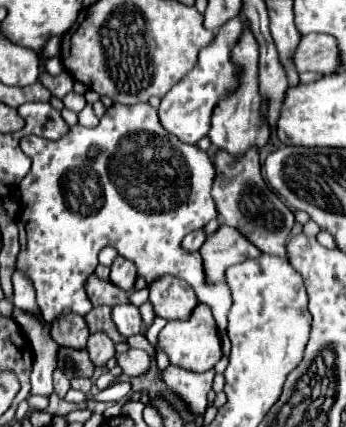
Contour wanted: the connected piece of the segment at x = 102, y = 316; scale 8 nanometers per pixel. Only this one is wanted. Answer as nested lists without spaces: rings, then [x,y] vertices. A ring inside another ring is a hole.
[[[93,308],[87,316],[85,316],[85,322],[89,324],[89,330],[91,334],[93,332],[105,332],[115,344],[119,342],[126,342],[127,339],[119,334],[113,320],[111,320],[111,308]]]

